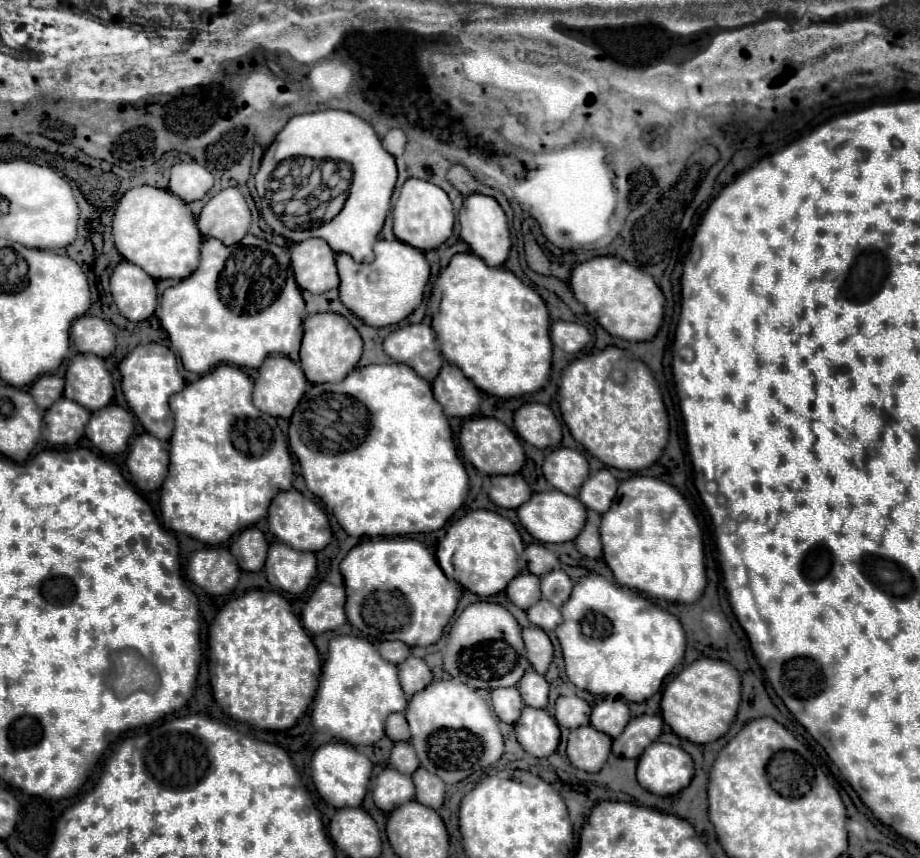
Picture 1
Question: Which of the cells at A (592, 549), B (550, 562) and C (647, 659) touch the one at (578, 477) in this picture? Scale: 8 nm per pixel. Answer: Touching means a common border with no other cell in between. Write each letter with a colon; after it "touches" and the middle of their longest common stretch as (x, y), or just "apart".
A: apart
B: apart
C: apart

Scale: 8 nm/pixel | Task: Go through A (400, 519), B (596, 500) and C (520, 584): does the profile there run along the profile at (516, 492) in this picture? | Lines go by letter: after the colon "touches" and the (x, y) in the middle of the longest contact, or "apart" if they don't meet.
A: apart
B: apart
C: apart

